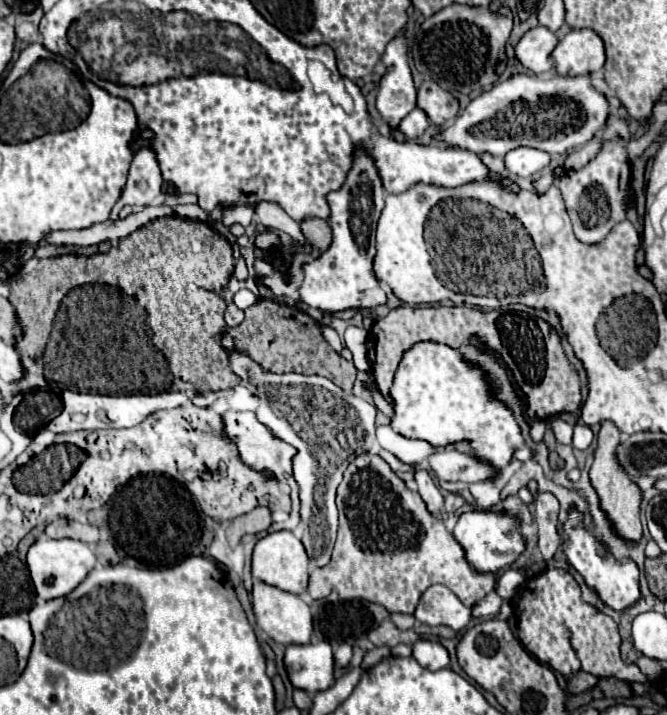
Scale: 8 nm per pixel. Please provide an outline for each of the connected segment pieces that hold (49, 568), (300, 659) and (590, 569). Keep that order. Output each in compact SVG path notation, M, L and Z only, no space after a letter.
M39 536L37 542L27 552L27 568L35 586L35 592L43 600L53 600L59 596L67 596L73 592L89 574L89 568L95 566L95 554L89 548L89 544L63 538L63 540L51 540L47 536Z
M329 642L317 644L291 644L285 652L285 668L289 666L289 680L295 688L303 688L307 692L321 692L335 684L335 656Z
M571 508L565 524L561 526L561 542L563 542L563 554L567 558L567 564L583 576L585 584L597 592L597 596L601 598L601 602L605 606L609 606L617 612L623 612L625 608L629 608L641 600L639 568L631 558L619 562L611 554L611 550L605 548L605 544L597 538L597 534L593 534L589 528L581 526L581 520L583 520L583 514L577 512L577 508Z

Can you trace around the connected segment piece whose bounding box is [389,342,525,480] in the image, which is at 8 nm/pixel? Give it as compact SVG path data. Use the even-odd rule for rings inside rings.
M417 342L405 350L393 384L389 388L393 398L393 418L389 426L405 436L429 442L433 448L467 442L465 452L495 470L497 480L505 466L515 458L515 452L525 446L525 436L513 418L513 410L495 396L495 386L477 362L463 360L463 356L439 342Z

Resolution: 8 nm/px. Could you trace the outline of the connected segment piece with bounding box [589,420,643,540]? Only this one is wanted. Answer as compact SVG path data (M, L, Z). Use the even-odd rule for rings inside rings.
M603 422L601 432L597 436L597 450L595 450L595 462L591 466L591 482L601 498L601 508L605 510L607 518L611 520L613 528L627 540L639 540L641 538L641 488L639 484L625 472L621 462L617 460L617 446L621 444L621 432L613 422Z

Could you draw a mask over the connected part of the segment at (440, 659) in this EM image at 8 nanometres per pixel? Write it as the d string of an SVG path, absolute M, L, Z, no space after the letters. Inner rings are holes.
M419 640L413 644L413 658L427 670L443 670L449 666L449 652L433 640Z

